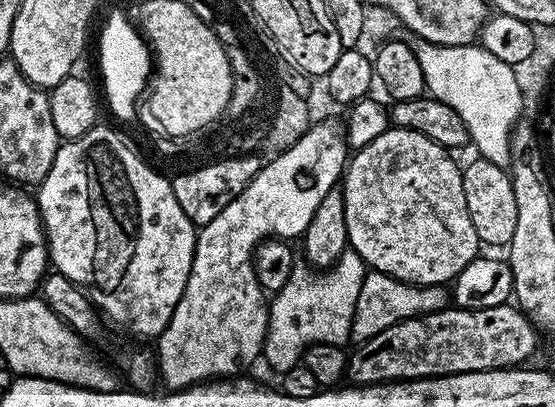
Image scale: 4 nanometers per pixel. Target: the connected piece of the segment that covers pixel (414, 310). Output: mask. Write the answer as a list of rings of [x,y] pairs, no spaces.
[[[365,271],[362,290],[358,294],[358,306],[354,306],[351,339],[356,342],[369,340],[374,338],[374,334],[386,330],[386,326],[394,326],[415,316],[441,312],[449,304],[450,292],[443,284],[408,284],[405,280],[395,280],[385,272]]]

